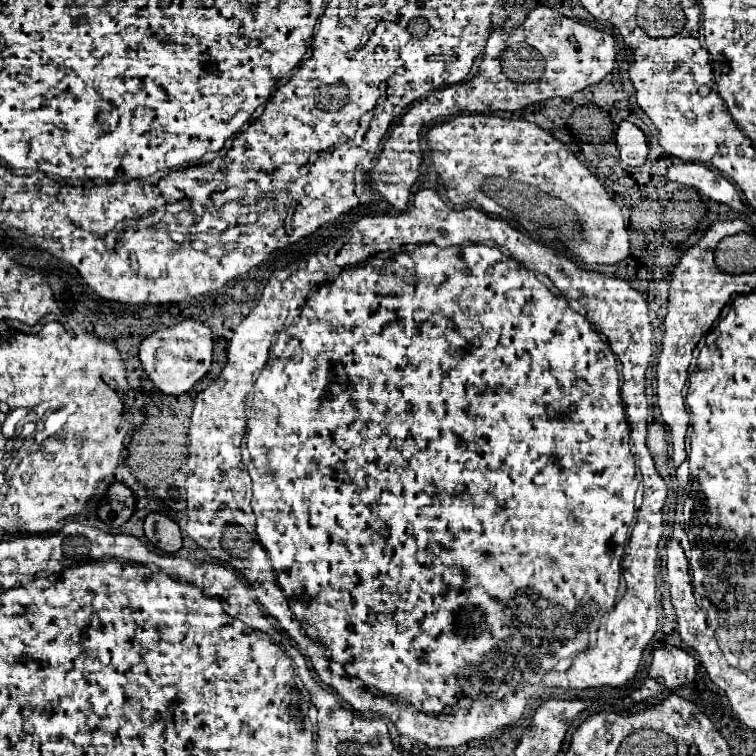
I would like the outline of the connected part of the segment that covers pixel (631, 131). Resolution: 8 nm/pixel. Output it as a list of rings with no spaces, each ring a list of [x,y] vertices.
[[[623,119],[619,129],[617,129],[615,143],[617,143],[617,149],[621,153],[621,161],[625,165],[639,167],[645,163],[647,153],[649,153],[649,143],[647,143],[645,133],[635,123]]]

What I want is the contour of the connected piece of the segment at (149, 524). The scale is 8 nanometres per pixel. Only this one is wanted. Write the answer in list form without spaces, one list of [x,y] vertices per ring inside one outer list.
[[[149,513],[145,519],[145,537],[163,553],[177,553],[181,549],[179,525],[161,513]]]

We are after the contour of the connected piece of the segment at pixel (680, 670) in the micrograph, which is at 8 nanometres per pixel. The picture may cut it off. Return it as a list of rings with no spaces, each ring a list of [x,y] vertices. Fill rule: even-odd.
[[[661,645],[653,653],[649,677],[667,689],[675,689],[693,683],[695,671],[697,663],[689,653],[675,645]]]

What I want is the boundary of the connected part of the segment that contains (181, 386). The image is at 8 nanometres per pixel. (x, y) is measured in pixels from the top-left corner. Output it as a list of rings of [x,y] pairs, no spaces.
[[[181,321],[173,327],[147,335],[139,345],[139,361],[153,385],[165,395],[187,393],[209,369],[213,361],[213,333],[201,321]]]

